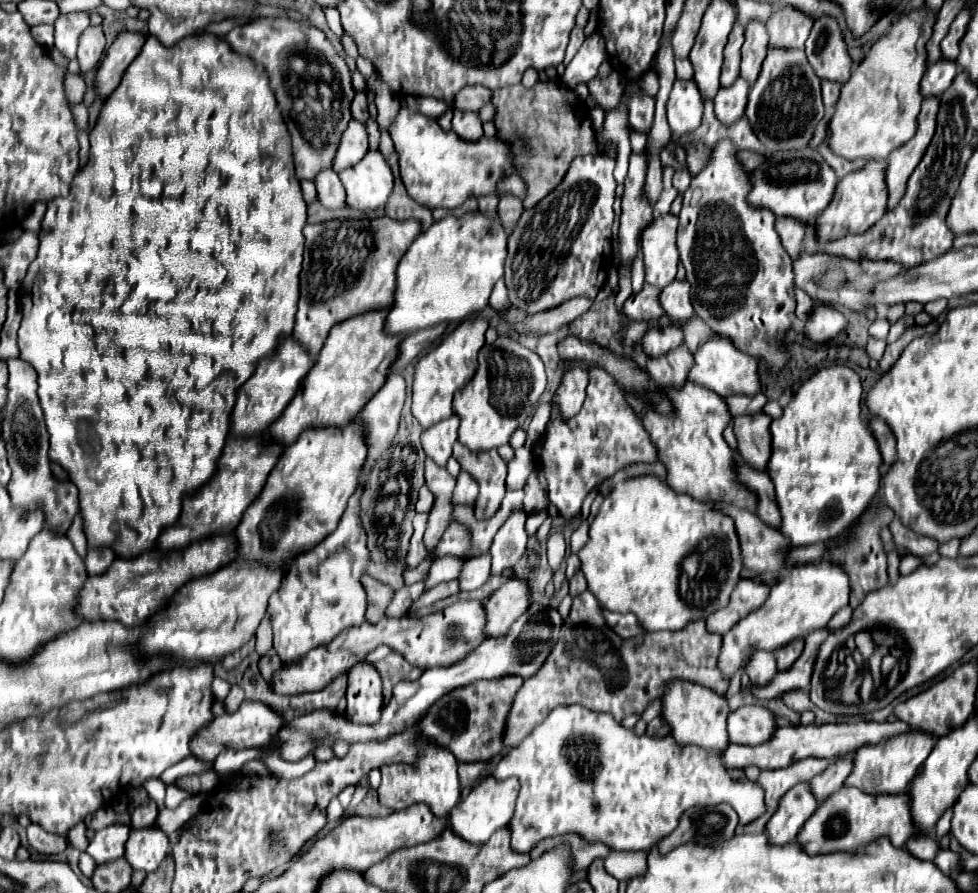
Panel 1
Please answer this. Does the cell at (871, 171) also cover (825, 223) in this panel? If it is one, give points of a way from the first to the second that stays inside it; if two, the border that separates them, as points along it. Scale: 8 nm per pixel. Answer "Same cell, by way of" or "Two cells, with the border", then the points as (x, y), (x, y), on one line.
Same cell, by way of (834, 215)

